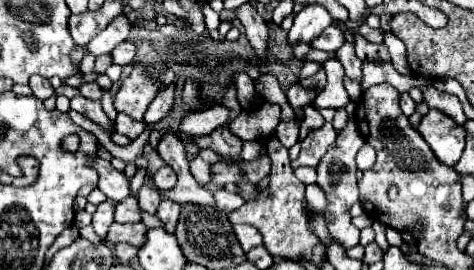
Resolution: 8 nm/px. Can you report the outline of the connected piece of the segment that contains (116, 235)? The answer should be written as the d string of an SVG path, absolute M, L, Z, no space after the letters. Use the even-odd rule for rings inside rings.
M113 222L111 228L109 228L109 234L107 234L107 240L105 244L111 248L119 242L125 242L129 246L135 246L137 250L145 244L145 226L141 222L137 224L119 224L119 222Z

